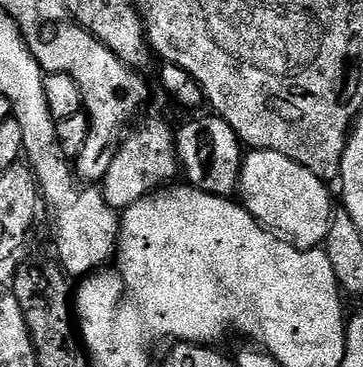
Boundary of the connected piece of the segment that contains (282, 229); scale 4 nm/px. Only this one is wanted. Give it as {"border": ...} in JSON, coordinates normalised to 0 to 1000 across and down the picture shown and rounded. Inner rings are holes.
{"border":[[[705,406],[669,425],[656,501],[661,553],[719,613],[818,678],[871,678],[895,659],[909,594],[926,578],[909,512],[901,496],[860,477],[848,455],[793,433],[793,422]]]}

